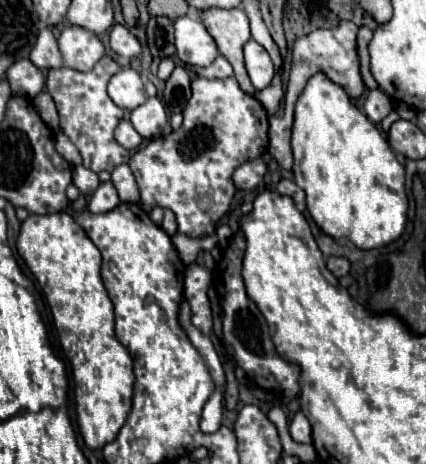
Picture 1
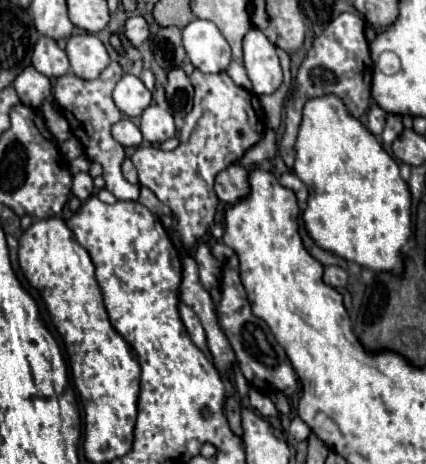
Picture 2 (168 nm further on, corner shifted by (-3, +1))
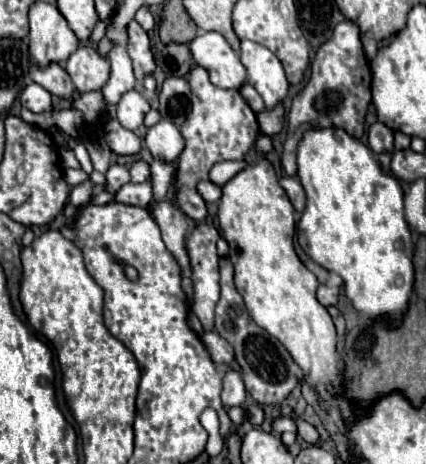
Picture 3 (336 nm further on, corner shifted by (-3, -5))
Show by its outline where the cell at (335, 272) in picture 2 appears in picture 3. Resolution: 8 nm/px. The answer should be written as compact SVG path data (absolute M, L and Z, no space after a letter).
M319 286L317 290L317 300L323 304L323 306L331 306L331 304L337 304L337 298L339 298L339 288L331 288L331 286Z

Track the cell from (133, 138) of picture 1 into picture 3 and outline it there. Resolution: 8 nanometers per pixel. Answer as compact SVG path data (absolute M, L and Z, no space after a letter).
M117 118L105 124L105 140L115 154L139 154L141 140L135 132L123 128Z

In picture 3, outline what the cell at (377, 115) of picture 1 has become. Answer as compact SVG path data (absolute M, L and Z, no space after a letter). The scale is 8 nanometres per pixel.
M375 122L369 126L369 148L379 154L385 150L393 150L393 130L383 122Z

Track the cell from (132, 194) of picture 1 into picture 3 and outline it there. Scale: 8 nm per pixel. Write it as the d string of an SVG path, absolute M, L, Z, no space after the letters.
M121 164L111 166L109 172L105 174L105 178L107 178L107 190L109 190L109 192L117 192L123 184L127 184L127 182L131 180L129 170L127 170L125 166L121 166Z

